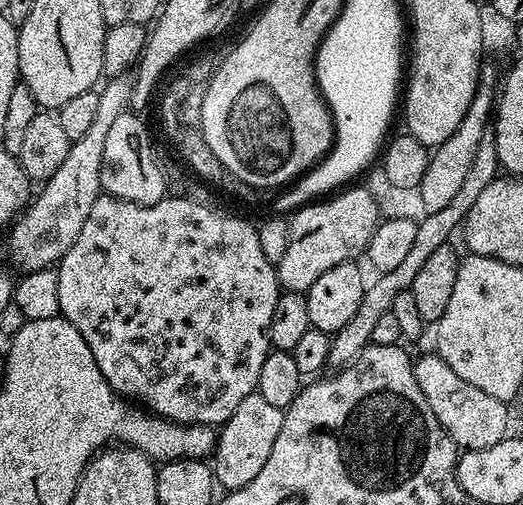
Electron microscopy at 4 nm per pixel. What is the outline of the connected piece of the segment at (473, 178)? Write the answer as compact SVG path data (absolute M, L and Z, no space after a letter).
M487 129L484 137L480 140L480 145L476 148L476 157L472 161L472 169L468 169L468 174L466 174L460 190L456 192L456 198L448 205L444 205L444 209L436 209L421 216L423 219L420 219L418 223L416 237L412 240L412 249L408 252L408 257L404 257L404 261L400 265L396 265L396 269L381 272L377 276L378 280L367 286L364 297L360 297L360 305L356 308L356 314L348 320L348 325L344 325L344 329L333 332L330 352L328 353L328 364L331 368L347 367L358 358L358 354L362 350L370 346L372 328L379 323L380 317L384 317L384 313L394 310L396 297L400 297L400 293L410 289L412 281L416 281L416 273L420 273L421 266L424 265L424 261L428 261L430 254L435 249L445 247L451 242L450 234L457 227L459 230L465 224L466 214L476 203L476 197L480 197L480 193L484 193L484 189L488 189L488 185L493 179L499 178L499 175L500 164L496 153L496 137L493 130Z

